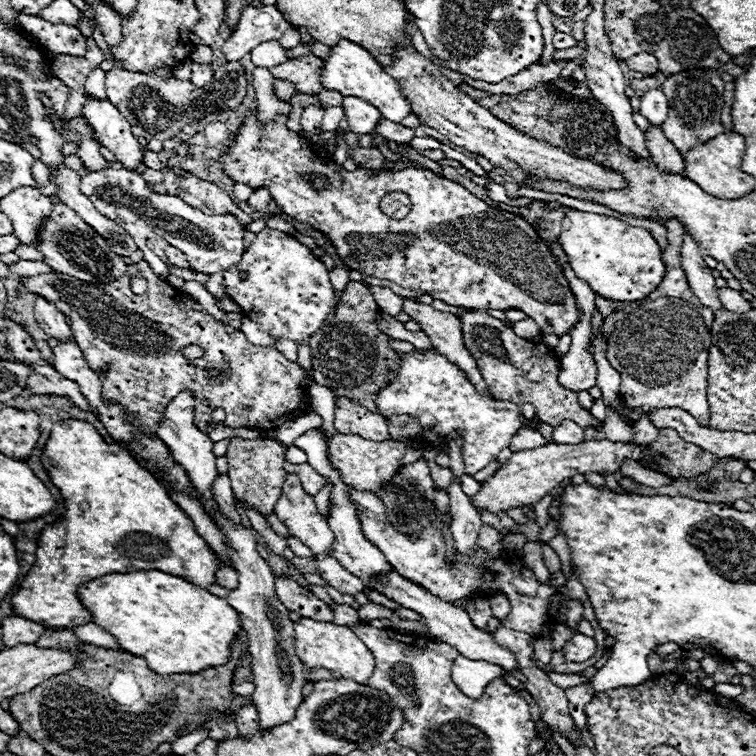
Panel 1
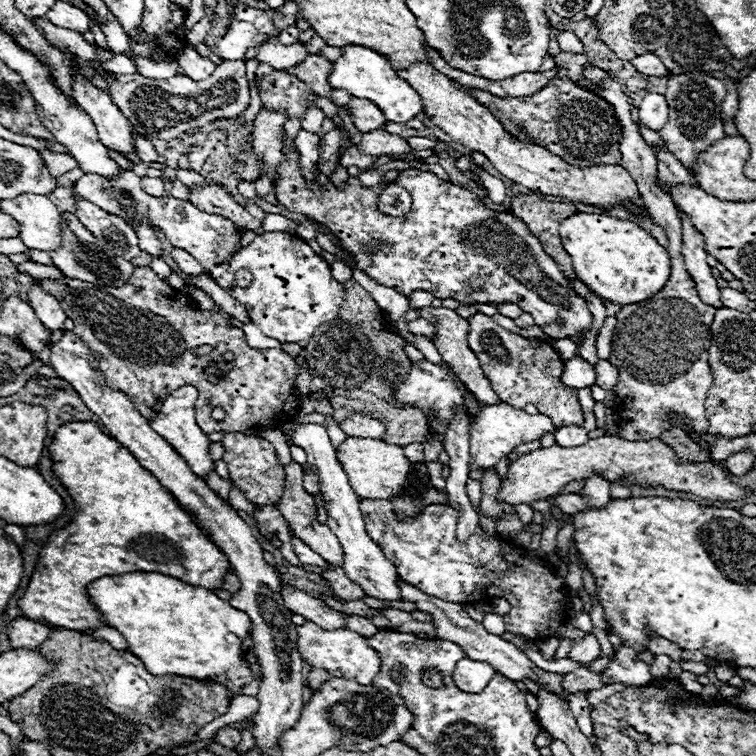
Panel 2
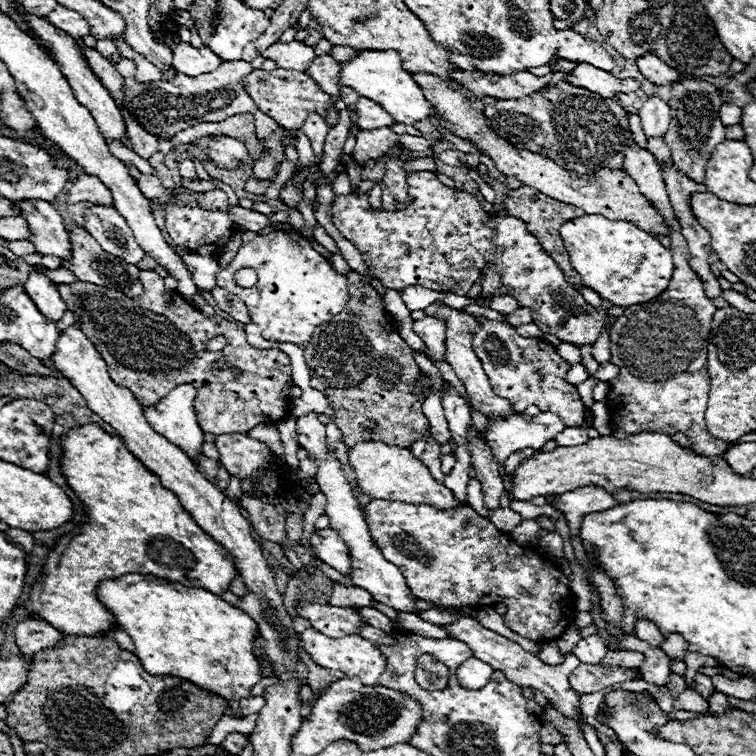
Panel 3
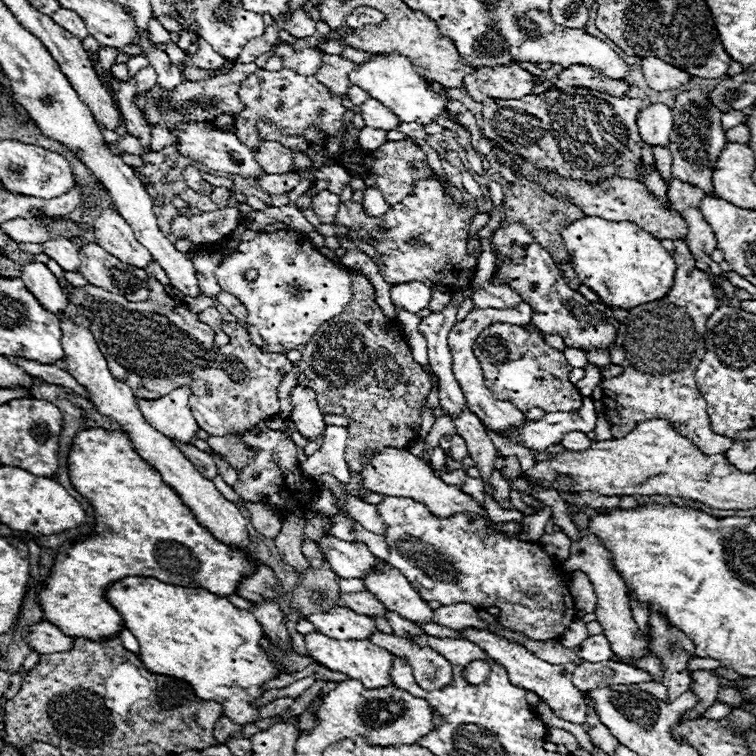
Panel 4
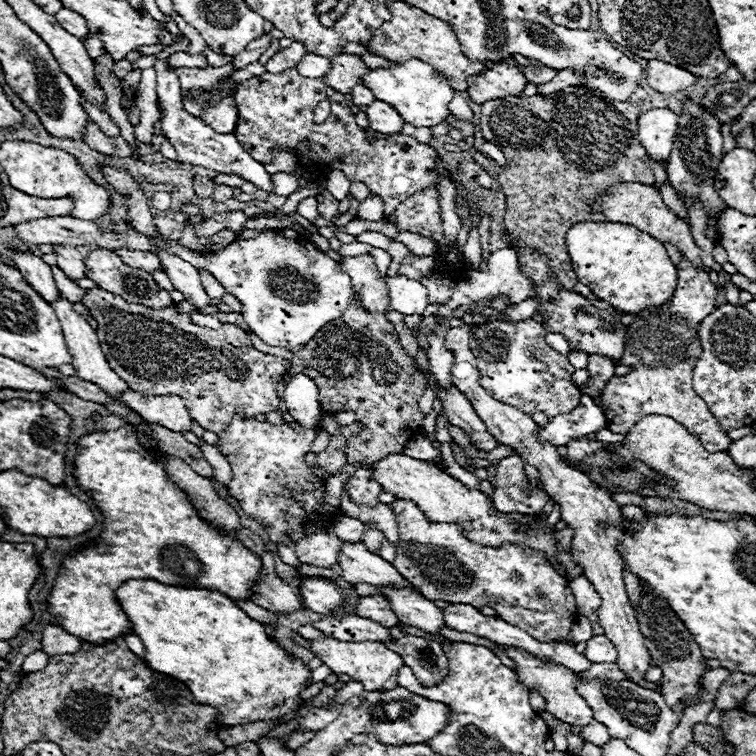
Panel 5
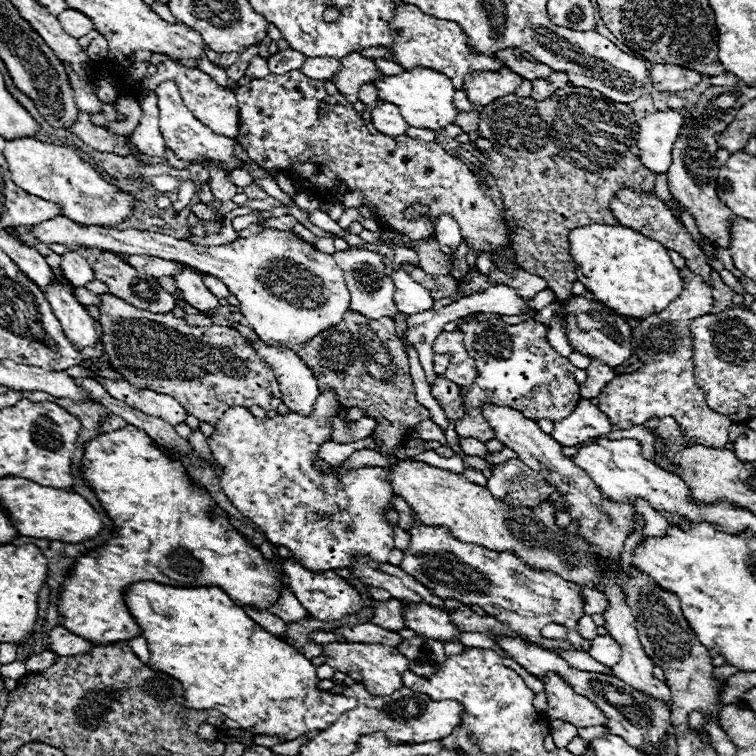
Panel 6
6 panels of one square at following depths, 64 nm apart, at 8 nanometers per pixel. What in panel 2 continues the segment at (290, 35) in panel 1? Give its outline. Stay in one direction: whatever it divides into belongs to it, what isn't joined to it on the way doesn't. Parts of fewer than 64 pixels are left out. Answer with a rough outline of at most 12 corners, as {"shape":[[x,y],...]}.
{"shape":[[288,26],[277,38],[284,45],[299,42],[300,31]]}

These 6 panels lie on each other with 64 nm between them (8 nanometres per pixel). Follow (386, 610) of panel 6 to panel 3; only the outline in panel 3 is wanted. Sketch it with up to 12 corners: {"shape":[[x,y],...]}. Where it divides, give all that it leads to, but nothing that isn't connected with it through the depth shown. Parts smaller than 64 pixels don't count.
{"shape":[[334,584],[330,604],[372,608],[372,596],[362,588]]}

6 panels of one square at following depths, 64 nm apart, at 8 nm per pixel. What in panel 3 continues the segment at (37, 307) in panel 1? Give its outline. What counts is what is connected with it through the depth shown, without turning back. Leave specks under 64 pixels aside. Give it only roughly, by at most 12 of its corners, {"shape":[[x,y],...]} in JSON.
{"shape":[[38,268],[30,270],[24,288],[48,320],[58,322],[66,304],[56,282]]}

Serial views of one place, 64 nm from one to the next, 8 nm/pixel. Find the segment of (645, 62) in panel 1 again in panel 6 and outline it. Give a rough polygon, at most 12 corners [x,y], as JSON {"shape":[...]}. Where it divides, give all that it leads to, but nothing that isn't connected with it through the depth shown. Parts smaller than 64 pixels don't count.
{"shape":[[654,64],[658,90],[678,92],[700,84],[702,74],[676,64]]}

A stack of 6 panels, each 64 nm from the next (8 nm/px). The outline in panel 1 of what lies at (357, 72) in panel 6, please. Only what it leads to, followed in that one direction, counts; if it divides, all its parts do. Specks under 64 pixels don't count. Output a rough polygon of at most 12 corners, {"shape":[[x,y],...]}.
{"shape":[[314,54],[272,66],[274,78],[302,94],[324,90],[322,60]]}

